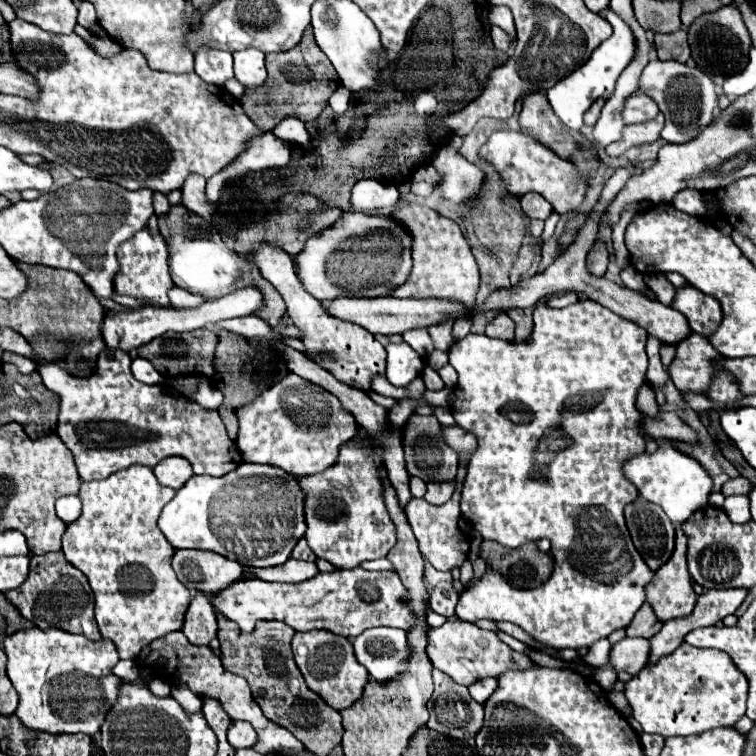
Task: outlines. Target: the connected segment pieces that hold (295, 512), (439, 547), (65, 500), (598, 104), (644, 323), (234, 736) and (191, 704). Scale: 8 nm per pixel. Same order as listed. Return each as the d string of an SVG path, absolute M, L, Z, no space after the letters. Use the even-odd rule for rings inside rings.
M241 467L223 477L193 475L161 511L159 529L167 541L175 549L209 549L251 567L283 565L307 531L307 493L299 487L295 475L285 471L277 475L277 485L269 487L269 497L251 489L245 477L249 477L249 471Z
M460 459L456 475L456 490L453 493L453 497L443 507L433 507L425 499L415 499L415 497L405 505L405 513L407 513L409 525L411 525L417 541L419 541L419 549L421 549L423 557L439 571L449 571L453 567L461 567L461 563L467 559L469 545L463 539L457 521L459 521L461 515L461 491L467 474L468 462L469 459Z
M67 495L67 497L61 497L57 503L55 503L55 511L59 515L59 519L63 519L65 523L71 523L79 517L81 513L81 501L77 495Z
M597 99L597 101L587 109L587 113L585 113L585 125L587 125L587 127L593 127L593 125L597 123L603 105L605 105L605 99Z
M627 163L623 167L619 167L613 177L605 183L601 195L599 195L599 201L595 203L593 211L589 213L585 225L581 227L581 231L577 233L573 245L569 245L545 271L529 277L529 279L523 279L521 283L517 285L511 285L507 289L493 289L487 299L479 305L481 309L489 311L489 309L525 309L525 307L535 307L537 301L541 301L543 297L549 297L549 295L557 295L557 293L565 293L565 291L575 291L579 293L581 297L587 297L587 299L595 299L599 301L601 305L605 305L607 309L611 309L613 313L637 323L639 327L643 327L647 333L651 333L653 337L657 337L659 341L663 343L679 343L681 339L689 337L691 335L691 329L689 329L689 323L685 317L681 317L681 313L673 307L667 307L663 305L661 301L657 299L649 299L637 291L631 291L627 287L621 287L617 283L611 283L607 281L605 277L593 277L587 267L585 267L585 253L589 253L589 249L595 245L597 241L597 231L599 231L599 221L601 217L605 215L607 207L611 205L611 201L617 197L617 193L625 187L627 179L633 175L633 169L635 169L635 163Z
M233 721L229 731L227 731L227 739L235 749L245 749L251 747L257 739L257 733L253 731L253 727L245 721Z
M181 685L171 687L171 697L185 709L185 713L201 713L203 701L199 697L193 697L189 689L181 689Z

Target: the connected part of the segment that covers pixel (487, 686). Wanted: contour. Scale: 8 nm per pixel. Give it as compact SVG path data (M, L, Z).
M489 679L489 681L477 681L477 685L471 685L469 693L477 703L483 705L495 693L495 689L497 689L497 681Z

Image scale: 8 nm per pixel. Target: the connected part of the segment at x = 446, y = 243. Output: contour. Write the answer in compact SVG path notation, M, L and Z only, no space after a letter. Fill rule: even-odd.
M399 205L391 213L397 221L401 221L409 231L413 231L413 271L407 283L393 291L393 297L449 297L461 299L467 305L475 303L475 295L481 283L479 263L471 253L471 247L465 243L465 237L459 225L439 215L437 211L423 205Z

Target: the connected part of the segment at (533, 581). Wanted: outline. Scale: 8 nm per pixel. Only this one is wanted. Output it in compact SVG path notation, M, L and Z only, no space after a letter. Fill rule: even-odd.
M493 541L481 543L479 557L487 563L487 569L497 571L515 589L533 589L543 585L553 573L553 559L549 553L541 553L535 543L525 543L517 549L507 549Z

